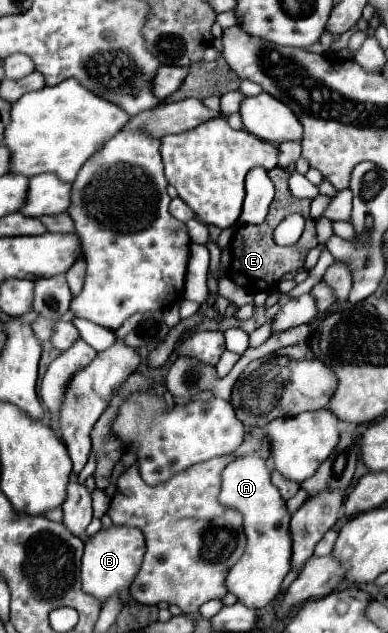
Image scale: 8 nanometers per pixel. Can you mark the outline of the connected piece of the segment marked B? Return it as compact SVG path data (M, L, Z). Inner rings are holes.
M112 526L110 530L100 530L96 536L86 540L86 550L82 556L82 590L86 594L92 594L96 600L104 602L110 596L118 596L122 604L128 602L128 588L134 580L134 576L140 570L142 558L146 552L144 534L138 528L126 528L126 526Z

